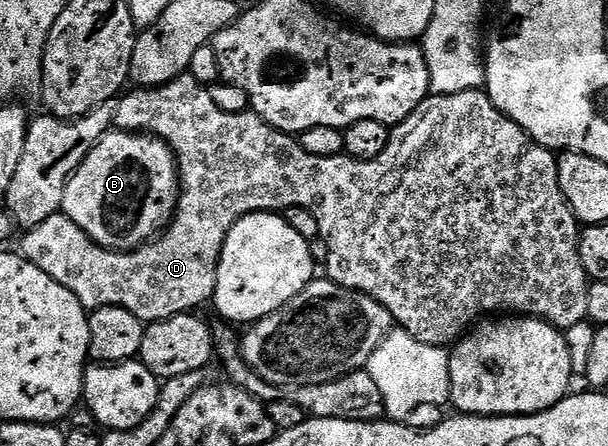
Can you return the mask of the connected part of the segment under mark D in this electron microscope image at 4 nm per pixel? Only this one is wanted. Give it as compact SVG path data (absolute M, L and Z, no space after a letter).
M183 73L178 78L170 79L158 85L144 86L139 90L143 91L128 90L114 104L115 118L113 123L121 131L153 135L155 138L163 140L175 152L175 161L179 169L179 197L175 205L175 214L166 230L152 239L151 242L136 247L134 251L107 250L90 239L69 216L62 213L41 221L41 225L30 228L24 234L27 236L24 237L23 248L21 248L23 258L33 265L37 265L37 269L45 269L45 273L49 273L49 277L53 277L53 281L65 285L65 289L73 292L83 307L88 309L97 307L129 309L129 313L133 313L133 317L137 317L144 325L160 323L163 319L172 319L178 315L198 312L200 310L198 307L202 303L210 304L214 300L215 286L217 285L217 265L229 229L233 229L233 225L237 221L241 221L241 217L252 215L258 211L286 213L290 207L300 207L313 213L313 217L317 217L319 238L323 239L328 246L328 261L325 266L326 278L350 291L360 291L361 294L368 295L381 305L385 305L385 309L389 309L392 320L402 330L408 331L413 338L425 345L444 349L450 348L458 343L480 320L484 317L494 316L496 313L510 313L515 317L543 319L549 325L560 329L575 327L579 322L584 322L587 319L589 280L579 256L581 224L575 218L571 206L567 204L561 193L559 160L556 152L534 142L512 119L507 115L502 115L493 105L491 98L487 96L486 90L466 91L452 95L428 95L424 103L408 117L406 123L400 123L391 131L391 139L387 142L385 153L376 159L352 159L346 153L333 157L313 157L309 153L305 153L305 149L299 144L298 138L269 126L257 114L234 115L233 113L222 112L213 103L208 88L190 73Z

